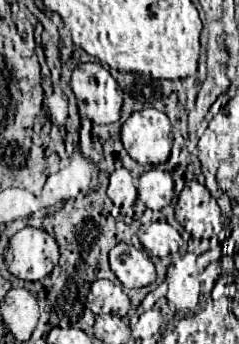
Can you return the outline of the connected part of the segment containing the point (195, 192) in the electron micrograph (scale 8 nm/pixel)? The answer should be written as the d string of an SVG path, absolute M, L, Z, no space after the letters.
M197 180L185 182L175 206L175 218L189 234L198 239L211 240L211 236L219 230L217 226L221 226L221 212L215 198Z

